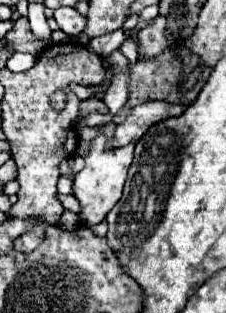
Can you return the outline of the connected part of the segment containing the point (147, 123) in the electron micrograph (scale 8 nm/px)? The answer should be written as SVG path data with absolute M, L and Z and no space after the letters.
M147 101L137 105L127 119L117 125L117 131L113 139L109 141L109 147L123 147L125 143L137 141L153 123L159 123L167 117L177 117L185 111L185 103L167 103L167 101Z

